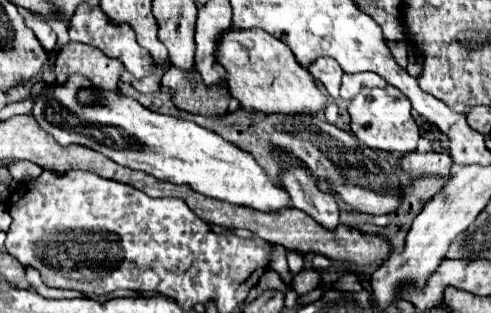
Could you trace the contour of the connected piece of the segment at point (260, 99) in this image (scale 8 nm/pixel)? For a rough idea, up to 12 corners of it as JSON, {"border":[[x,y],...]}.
{"border":[[231,27],[217,61],[261,113],[315,113],[327,95],[261,29]]}

